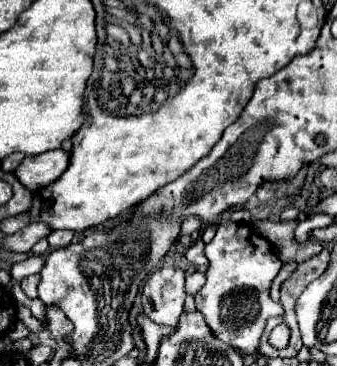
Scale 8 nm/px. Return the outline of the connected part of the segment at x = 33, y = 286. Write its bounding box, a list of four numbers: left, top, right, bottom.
[21,274,41,298]

